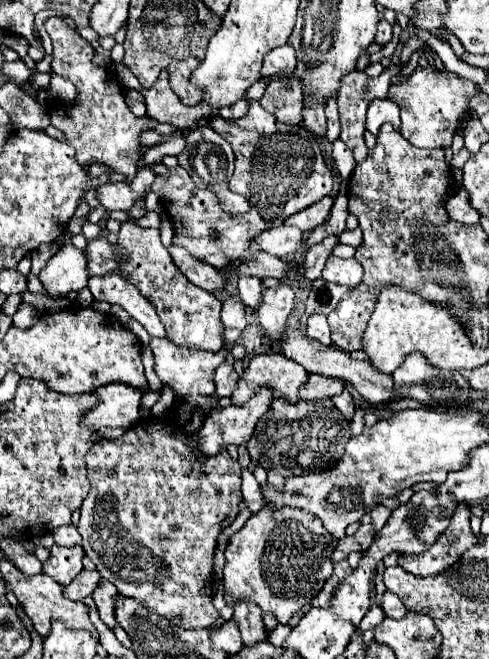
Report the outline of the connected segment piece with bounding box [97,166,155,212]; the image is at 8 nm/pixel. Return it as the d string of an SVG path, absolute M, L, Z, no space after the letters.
M141 166L135 180L131 184L125 182L107 182L97 188L97 200L107 210L129 210L137 198L151 190L155 172L149 166Z

